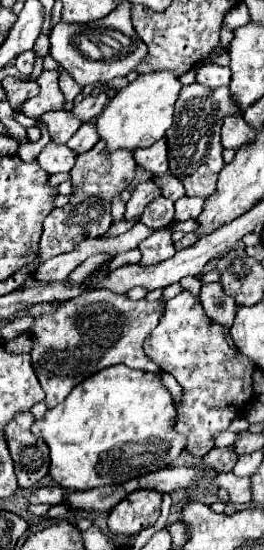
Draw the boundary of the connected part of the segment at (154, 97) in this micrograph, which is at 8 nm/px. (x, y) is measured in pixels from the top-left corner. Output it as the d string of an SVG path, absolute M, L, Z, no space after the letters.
M154 71L148 75L140 75L126 89L118 91L96 119L96 131L106 143L106 153L114 153L118 149L136 151L162 139L166 129L172 125L174 103L178 99L180 87L182 83L170 71Z

